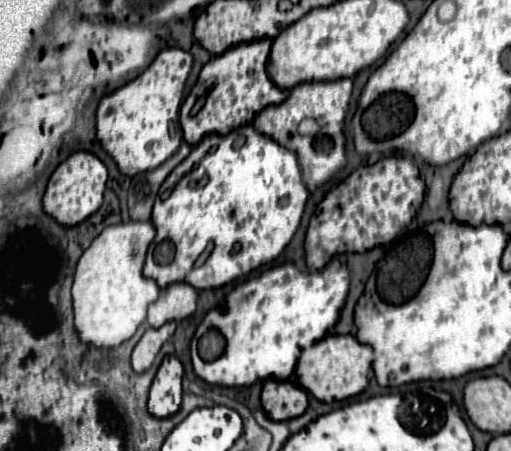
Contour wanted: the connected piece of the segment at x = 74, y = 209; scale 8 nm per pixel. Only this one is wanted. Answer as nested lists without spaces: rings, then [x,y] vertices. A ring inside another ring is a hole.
[[[74,152],[68,160],[64,160],[50,176],[48,188],[44,194],[44,210],[62,226],[76,226],[92,216],[100,204],[106,188],[108,170],[106,166],[90,152]]]

